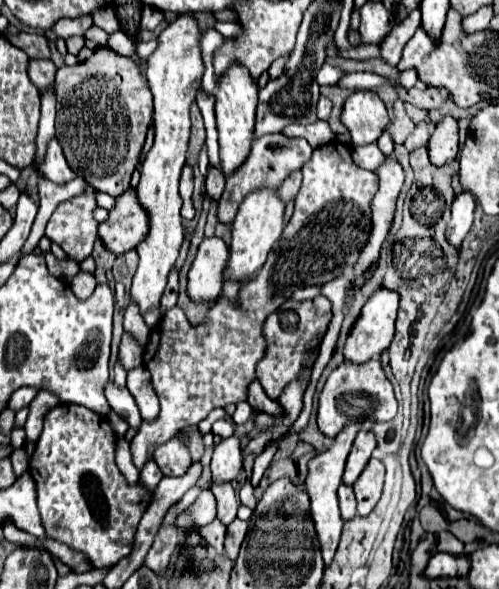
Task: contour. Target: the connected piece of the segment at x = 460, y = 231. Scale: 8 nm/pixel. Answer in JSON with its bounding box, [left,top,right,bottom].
[446,189,476,247]

